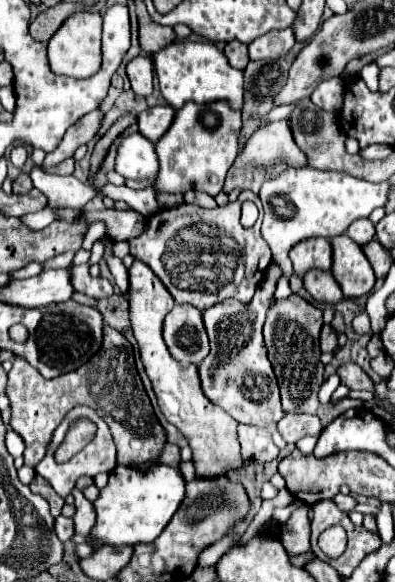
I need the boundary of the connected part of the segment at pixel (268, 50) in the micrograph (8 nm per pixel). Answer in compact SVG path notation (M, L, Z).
M293 27L275 29L249 43L251 59L279 59L295 45Z

